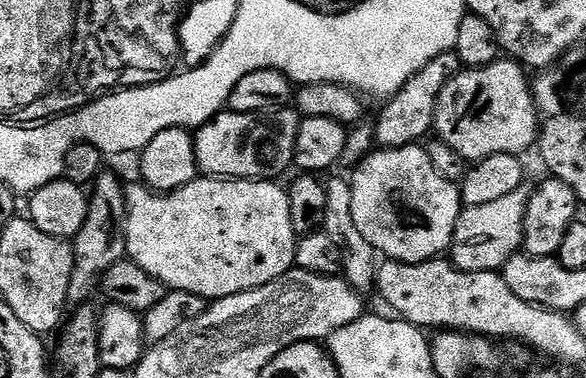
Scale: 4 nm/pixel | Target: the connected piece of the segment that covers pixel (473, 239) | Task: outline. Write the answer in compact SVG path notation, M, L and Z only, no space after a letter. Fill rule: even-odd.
M522 186L496 202L487 202L484 206L462 207L451 245L453 265L468 272L501 272L505 263L522 251L523 218L527 214L529 193L530 189Z

